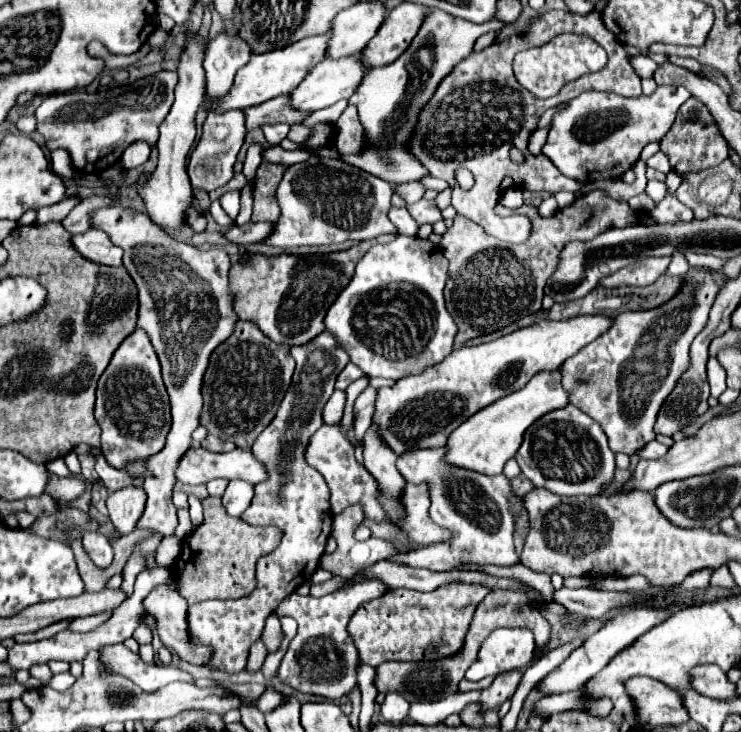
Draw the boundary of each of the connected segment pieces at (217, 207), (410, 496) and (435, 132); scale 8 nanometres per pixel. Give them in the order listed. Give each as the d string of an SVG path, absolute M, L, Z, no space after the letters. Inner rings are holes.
M219 200L211 203L209 212L213 219L221 226L231 225L234 223L234 220L231 219L222 209Z
M407 484L403 494L403 506L407 510L407 518L405 518L405 524L401 524L399 528L409 534L409 544L397 544L401 552L407 552L411 544L437 544L437 542L452 539L450 531L431 522L429 518L425 484L421 486Z
M547 10L539 16L535 16L523 34L513 34L507 40L495 42L493 46L489 46L483 52L471 52L471 56L467 56L467 60L463 60L455 66L455 72L451 72L451 76L447 76L447 80L443 80L443 84L439 84L435 96L431 98L431 104L427 104L427 108L423 110L417 132L411 140L411 150L415 152L415 156L419 156L423 166L427 166L431 176L441 178L451 186L453 208L461 216L471 218L473 222L481 224L487 234L491 234L503 242L525 242L529 238L532 228L530 220L522 215L518 215L518 219L513 216L501 218L493 212L493 208L499 202L501 192L515 184L519 184L523 190L549 192L549 194L555 194L561 190L577 192L585 186L583 182L571 180L565 174L561 174L547 160L547 156L539 154L533 158L527 152L527 140L533 134L533 130L537 128L541 114L549 106L567 102L567 100L579 96L579 92L589 90L589 88L615 92L615 94L627 96L627 98L641 96L641 82L629 62L629 54L615 40L615 36L611 36L611 32L607 32L607 28L603 28L599 12L593 10L585 16L579 16L569 10ZM563 32L589 34L607 50L609 62L599 72L585 74L585 76L565 84L563 100L559 100L559 96L553 100L537 98L531 92L527 92L519 82L515 82L513 58L517 52L529 50L535 46L543 46L551 38L555 38L557 34L563 34ZM511 146L523 154L525 160L521 164L515 164L511 160L511 156L509 156ZM457 168L467 168L473 174L475 184L471 190L459 188L459 184L455 180Z

